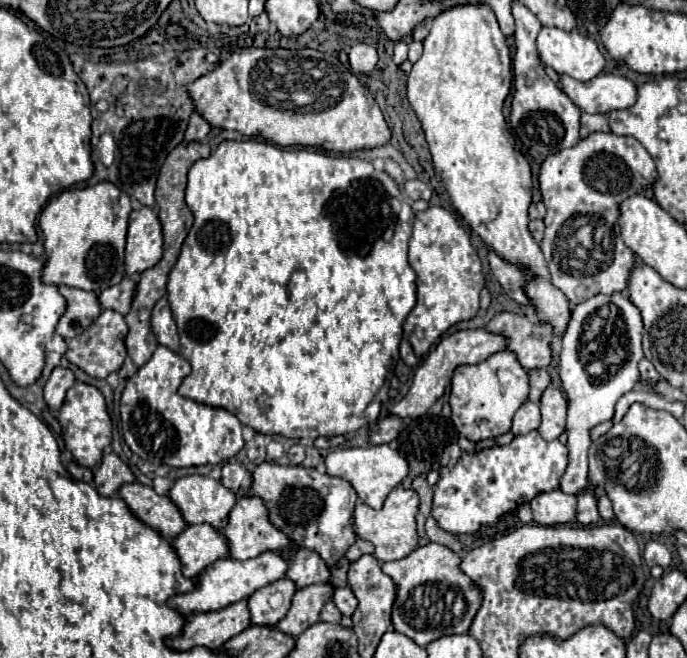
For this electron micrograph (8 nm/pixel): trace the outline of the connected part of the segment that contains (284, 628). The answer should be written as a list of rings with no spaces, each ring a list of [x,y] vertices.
[[[313,584],[295,592],[291,600],[291,608],[285,618],[281,618],[275,628],[283,634],[297,638],[309,626],[319,622],[319,612],[327,600],[331,600],[333,588],[329,584]]]

